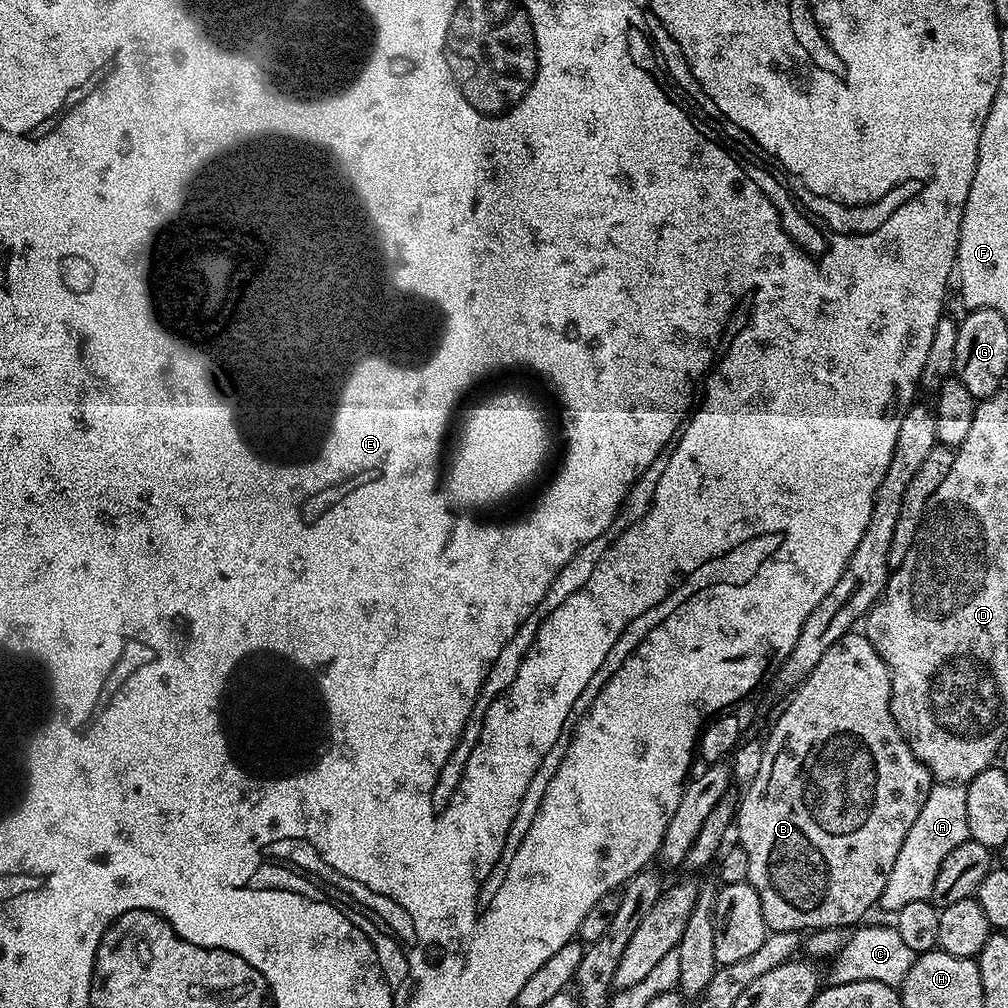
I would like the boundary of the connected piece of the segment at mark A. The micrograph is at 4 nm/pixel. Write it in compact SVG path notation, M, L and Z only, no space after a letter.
M933 783L930 794L926 794L926 803L918 818L914 818L914 826L906 833L906 842L902 842L902 850L898 850L898 858L890 870L890 878L886 878L886 890L882 890L879 907L885 908L888 914L902 910L909 902L931 900L934 890L934 878L938 878L938 869L950 850L962 846L970 837L966 822L966 787L962 784Z

